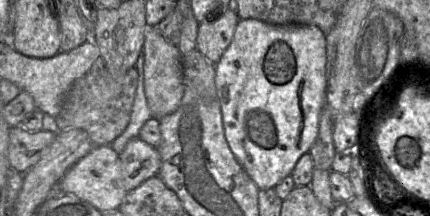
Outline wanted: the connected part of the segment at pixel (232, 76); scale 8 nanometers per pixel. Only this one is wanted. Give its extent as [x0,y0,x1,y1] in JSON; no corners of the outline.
[215,19,326,190]

